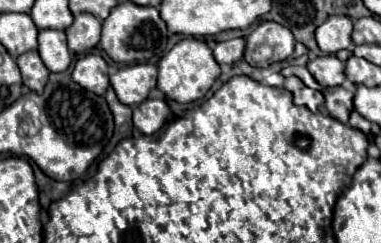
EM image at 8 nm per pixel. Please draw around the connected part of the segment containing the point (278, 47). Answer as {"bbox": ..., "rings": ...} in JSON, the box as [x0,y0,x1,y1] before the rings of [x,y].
{"bbox":[245,22,293,66],"rings":[[[261,22],[247,38],[247,48],[245,48],[245,60],[253,66],[257,66],[257,62],[253,60],[253,50],[257,50],[259,46],[269,44],[273,48],[273,56],[269,58],[269,62],[281,62],[287,60],[293,54],[293,32],[289,32],[289,28],[285,28],[283,24],[277,22]]]}

